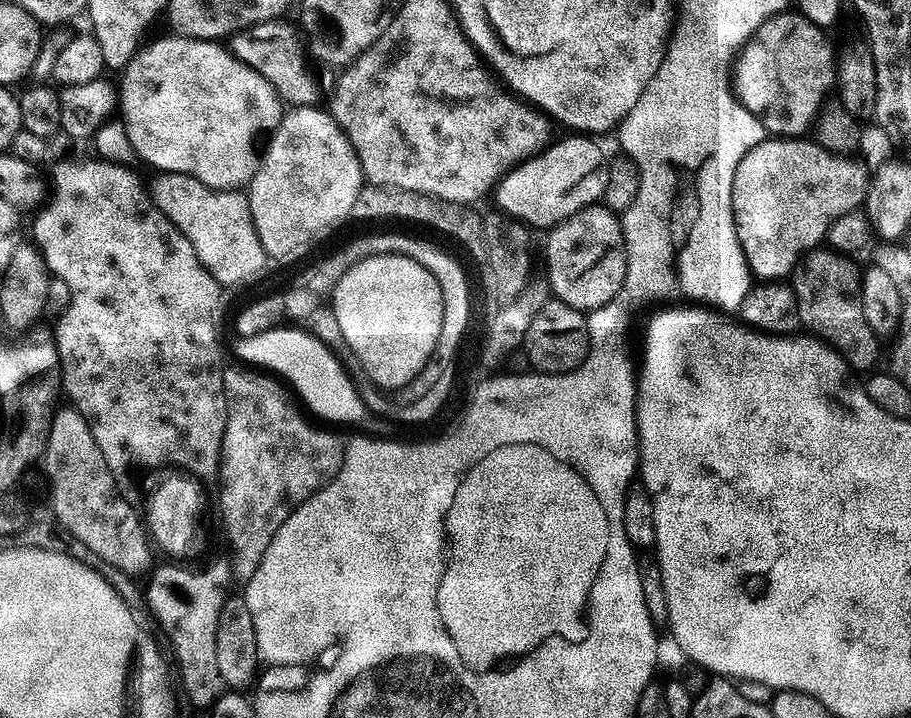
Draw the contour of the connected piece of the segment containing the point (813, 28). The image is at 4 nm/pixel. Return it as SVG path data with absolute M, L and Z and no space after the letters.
M785 10L764 20L755 35L749 37L739 49L730 72L730 84L740 104L764 123L765 133L776 138L800 138L807 133L804 132L807 128L809 131L813 127L824 94L833 91L836 83L834 48L828 45L824 36L827 36L825 29L810 22L799 10Z

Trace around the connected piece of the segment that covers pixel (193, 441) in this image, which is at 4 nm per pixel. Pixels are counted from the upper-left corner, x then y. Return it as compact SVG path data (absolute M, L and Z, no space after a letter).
M88 162L86 164L60 164L58 165L52 176L50 174L50 182L54 184L54 194L49 197L49 200L45 203L45 206L36 214L36 222L34 224L34 237L33 241L43 254L44 261L48 266L49 273L52 276L61 278L66 282L70 289L71 302L68 309L62 313L59 313L57 324L54 324L54 335L56 337L56 349L60 355L60 366L58 369L59 379L62 381L62 392L69 396L71 407L80 412L86 418L86 422L90 426L90 430L94 434L94 442L98 446L98 450L102 450L102 458L106 458L106 466L109 472L116 479L116 487L121 492L128 494L131 493L132 488L132 464L136 468L176 468L172 470L183 470L185 473L196 476L212 476L217 475L220 467L220 447L222 446L222 438L224 437L224 423L228 417L228 410L226 407L226 401L224 399L224 370L226 367L226 361L220 357L220 340L216 337L216 320L212 317L212 311L220 304L220 296L222 297L222 289L218 282L211 276L210 273L202 266L202 262L198 262L198 254L194 254L194 246L190 246L190 242L185 236L177 231L175 227L167 220L157 208L152 205L151 197L147 191L144 192L140 189L140 180L132 173L131 167L122 164L110 164L107 162Z

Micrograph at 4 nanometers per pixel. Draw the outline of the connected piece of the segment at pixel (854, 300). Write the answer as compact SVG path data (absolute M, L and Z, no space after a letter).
M817 246L804 253L797 261L796 267L790 273L790 283L798 302L798 318L801 325L811 335L836 349L849 368L859 370L859 368L868 368L875 362L876 355L880 352L881 341L870 330L870 322L866 322L866 314L862 314L862 294L860 293L862 272L861 269L856 269L856 264L852 260L855 259L851 255L837 252L828 246Z

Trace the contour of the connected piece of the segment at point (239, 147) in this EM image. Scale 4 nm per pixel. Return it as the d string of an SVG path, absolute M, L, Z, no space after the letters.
M167 35L162 37L161 40L154 41L153 44L145 43L132 57L128 67L123 69L121 76L124 77L121 78L120 84L118 80L118 116L123 123L126 134L130 138L130 146L134 146L136 155L141 161L145 160L146 163L153 164L156 170L160 172L181 172L187 176L198 178L198 182L202 182L211 188L243 189L251 184L260 165L262 152L259 147L256 149L256 139L264 135L264 137L267 137L269 133L279 126L280 121L284 118L285 105L282 103L280 95L274 90L272 83L262 74L258 74L258 70L246 66L246 62L238 59L235 52L229 50L223 43L210 40L193 42L193 40L185 36Z

